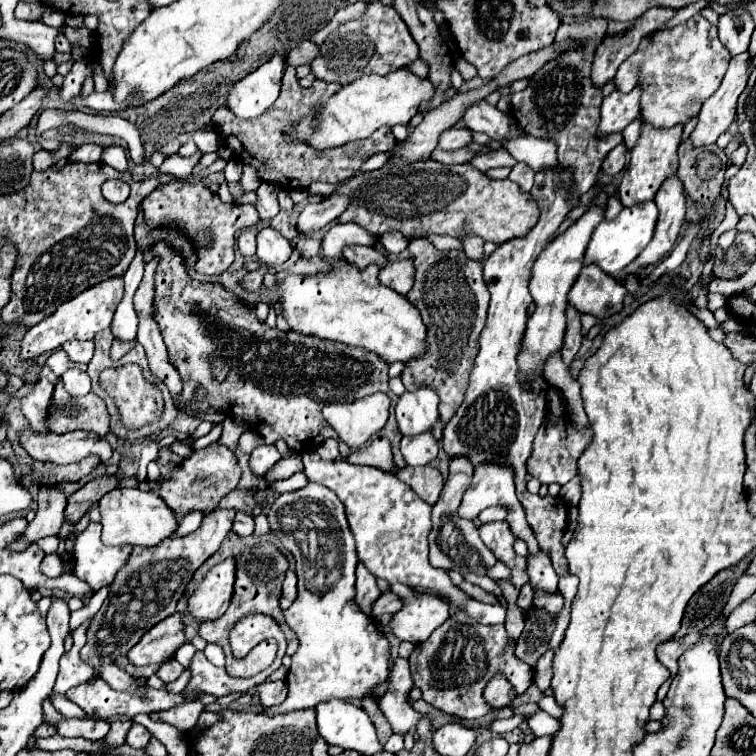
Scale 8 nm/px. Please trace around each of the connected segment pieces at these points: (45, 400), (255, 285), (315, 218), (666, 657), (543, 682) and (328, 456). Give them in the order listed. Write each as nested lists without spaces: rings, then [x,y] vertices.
[[[40,378],[20,402],[22,414],[28,418],[30,426],[38,432],[48,432],[46,430],[46,410],[52,400],[52,392],[54,392],[54,384],[48,378]]]
[[[260,266],[260,270],[256,270],[256,272],[248,272],[246,274],[246,278],[244,278],[244,288],[246,290],[250,290],[250,292],[258,292],[260,288],[262,288],[262,278],[264,278],[264,274],[266,274],[266,266]]]
[[[332,194],[330,198],[324,198],[318,204],[308,204],[298,218],[298,224],[296,224],[298,232],[312,234],[320,230],[322,226],[336,220],[348,208],[348,204],[350,204],[350,196],[346,194]]]
[[[668,640],[668,642],[664,642],[664,644],[660,644],[658,646],[658,660],[672,672],[672,676],[676,676],[676,672],[678,672],[678,658],[680,658],[680,654],[690,646],[690,644],[694,644],[694,640]]]
[[[548,650],[544,656],[540,656],[540,660],[538,660],[536,668],[534,668],[534,684],[540,690],[550,688],[550,680],[552,680],[552,656],[554,656],[554,652]]]
[[[326,440],[324,444],[318,446],[316,450],[320,454],[322,460],[338,460],[340,454],[338,454],[338,442],[336,440]]]

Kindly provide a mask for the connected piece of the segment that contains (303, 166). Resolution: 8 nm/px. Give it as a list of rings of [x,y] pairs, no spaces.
[[[286,68],[284,76],[282,76],[280,96],[262,116],[252,118],[252,120],[240,120],[228,108],[220,108],[220,110],[216,110],[216,114],[212,118],[212,126],[216,128],[220,140],[232,150],[236,160],[254,166],[262,180],[278,184],[282,190],[290,190],[290,188],[306,190],[314,182],[348,180],[358,172],[358,168],[372,154],[380,154],[382,150],[390,152],[396,146],[396,138],[390,128],[388,128],[388,132],[376,136],[376,146],[372,146],[374,150],[370,150],[370,146],[362,146],[360,142],[350,142],[346,146],[338,146],[332,150],[312,150],[312,148],[306,148],[304,144],[296,144],[296,142],[290,144],[288,136],[286,136],[288,124],[292,124],[292,120],[300,120],[302,116],[308,116],[316,104],[326,102],[338,88],[340,88],[340,84],[328,84],[322,80],[314,80],[314,84],[310,88],[300,88],[296,70]]]

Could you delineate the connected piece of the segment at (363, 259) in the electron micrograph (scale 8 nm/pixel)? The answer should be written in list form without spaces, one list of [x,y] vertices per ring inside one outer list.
[[[346,246],[342,250],[342,256],[348,260],[348,264],[358,266],[360,270],[366,268],[368,264],[372,264],[372,262],[376,262],[380,268],[386,264],[386,258],[370,246]]]

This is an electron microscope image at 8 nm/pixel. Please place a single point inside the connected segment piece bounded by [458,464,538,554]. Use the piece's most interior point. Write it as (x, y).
(492, 485)

